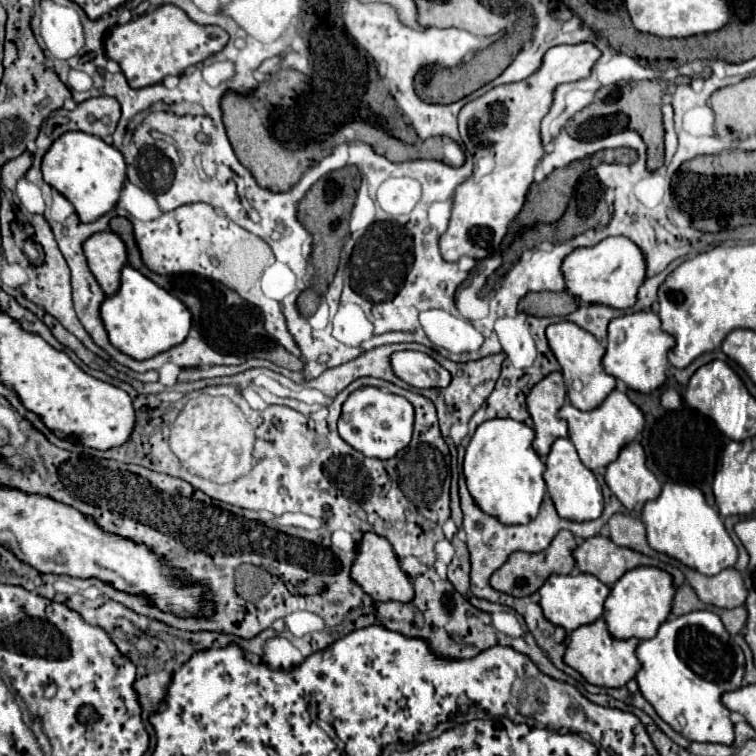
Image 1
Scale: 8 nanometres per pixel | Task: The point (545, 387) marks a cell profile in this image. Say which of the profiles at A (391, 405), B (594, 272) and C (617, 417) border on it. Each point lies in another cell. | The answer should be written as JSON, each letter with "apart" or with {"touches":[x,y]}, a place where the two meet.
{"A":"apart","B":"apart","C":{"touches":[563,419]}}

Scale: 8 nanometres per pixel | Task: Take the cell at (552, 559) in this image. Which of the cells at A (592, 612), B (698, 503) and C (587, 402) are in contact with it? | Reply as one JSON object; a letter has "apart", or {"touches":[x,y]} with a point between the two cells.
{"A":{"touches":[549,576]},"B":"apart","C":"apart"}

